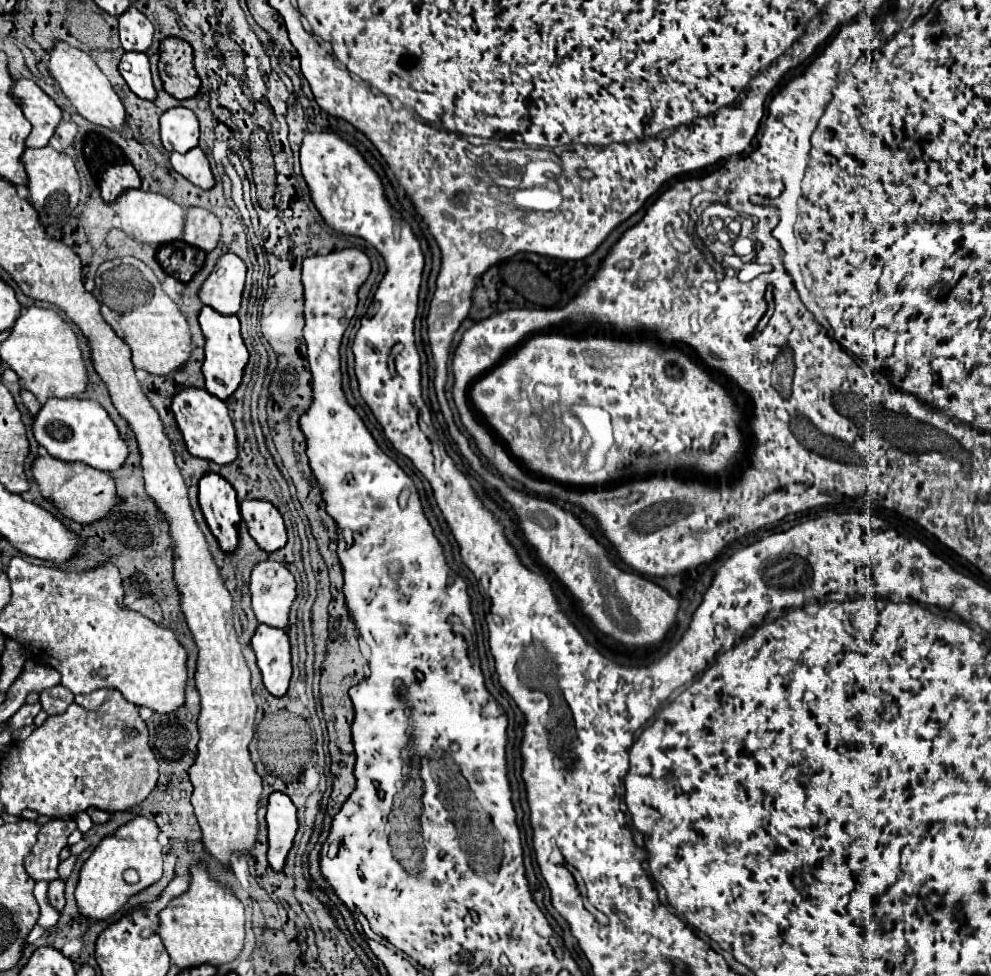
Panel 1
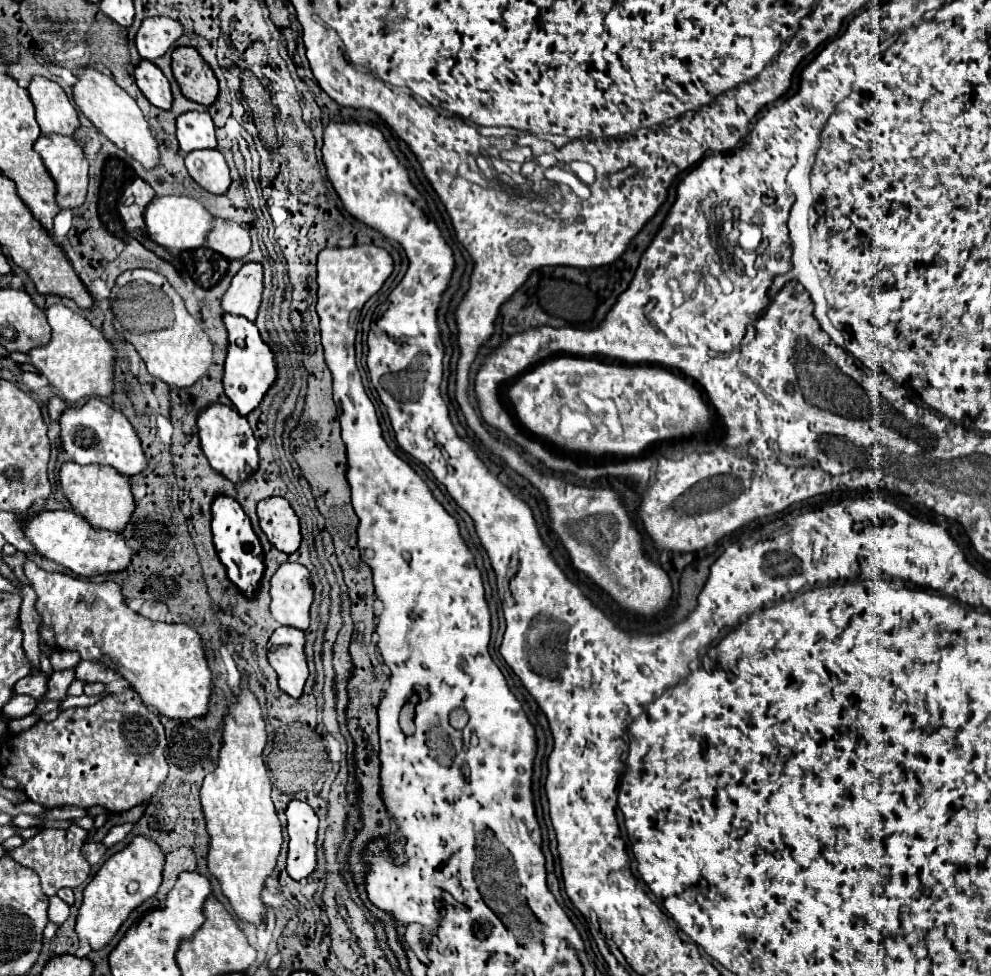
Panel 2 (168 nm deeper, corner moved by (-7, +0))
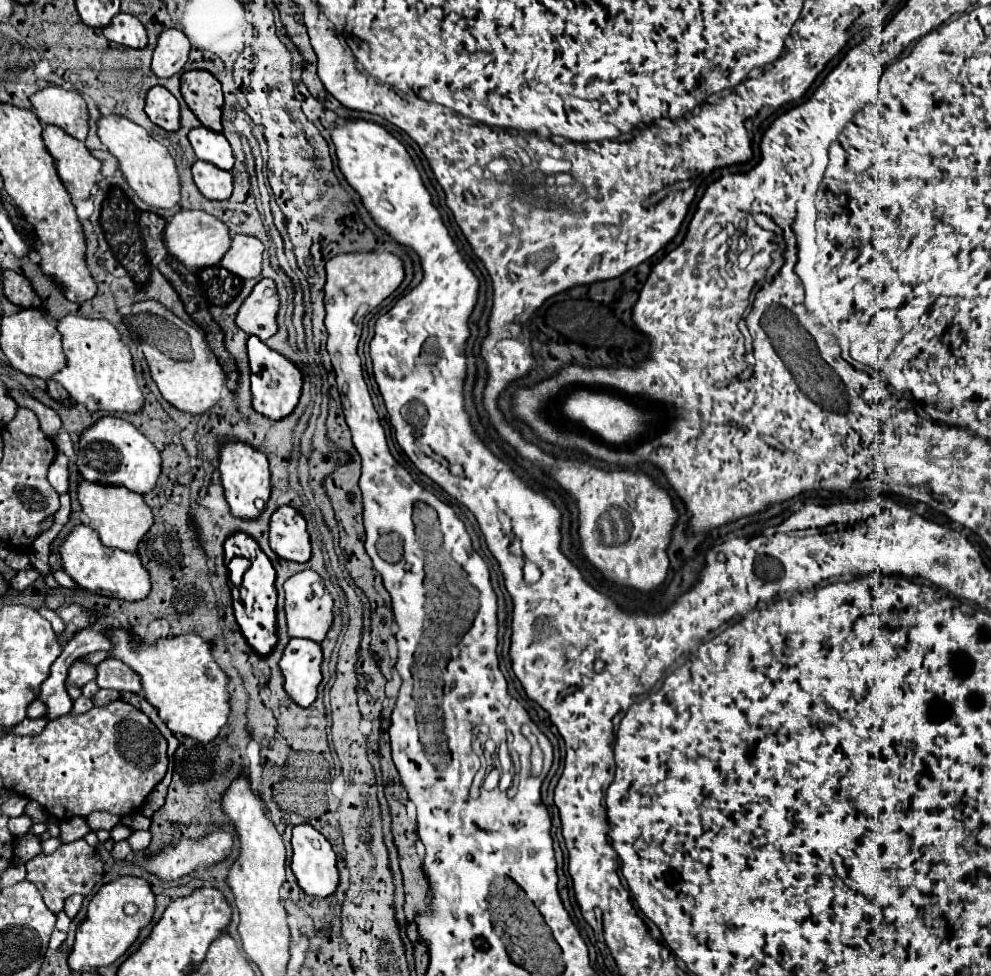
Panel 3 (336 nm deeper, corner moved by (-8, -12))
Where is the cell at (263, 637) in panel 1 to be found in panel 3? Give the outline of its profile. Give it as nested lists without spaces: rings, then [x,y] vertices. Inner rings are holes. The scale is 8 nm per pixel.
[[[291,638],[289,644],[283,650],[283,656],[279,660],[279,670],[285,678],[285,692],[291,696],[291,700],[295,704],[299,704],[301,708],[307,708],[315,702],[317,698],[317,686],[321,682],[321,646],[313,640],[305,640],[305,638]]]

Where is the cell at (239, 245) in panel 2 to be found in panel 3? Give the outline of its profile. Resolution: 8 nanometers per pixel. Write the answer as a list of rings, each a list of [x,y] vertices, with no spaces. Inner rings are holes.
[[[235,234],[221,264],[239,278],[257,278],[261,274],[261,260],[263,244],[253,236]]]

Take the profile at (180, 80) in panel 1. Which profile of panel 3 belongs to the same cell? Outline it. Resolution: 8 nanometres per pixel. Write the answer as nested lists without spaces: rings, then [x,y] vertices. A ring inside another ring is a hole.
[[[189,70],[181,76],[181,94],[205,128],[221,132],[223,92],[219,80],[207,70]]]

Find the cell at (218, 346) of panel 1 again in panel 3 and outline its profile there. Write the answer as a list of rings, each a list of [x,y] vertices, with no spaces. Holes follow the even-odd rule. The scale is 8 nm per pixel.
[[[249,336],[247,340],[247,356],[249,356],[249,370],[251,370],[249,380],[251,380],[253,410],[269,420],[281,420],[289,416],[301,396],[301,372],[295,368],[291,360],[267,348],[265,342],[261,342],[255,336]]]

